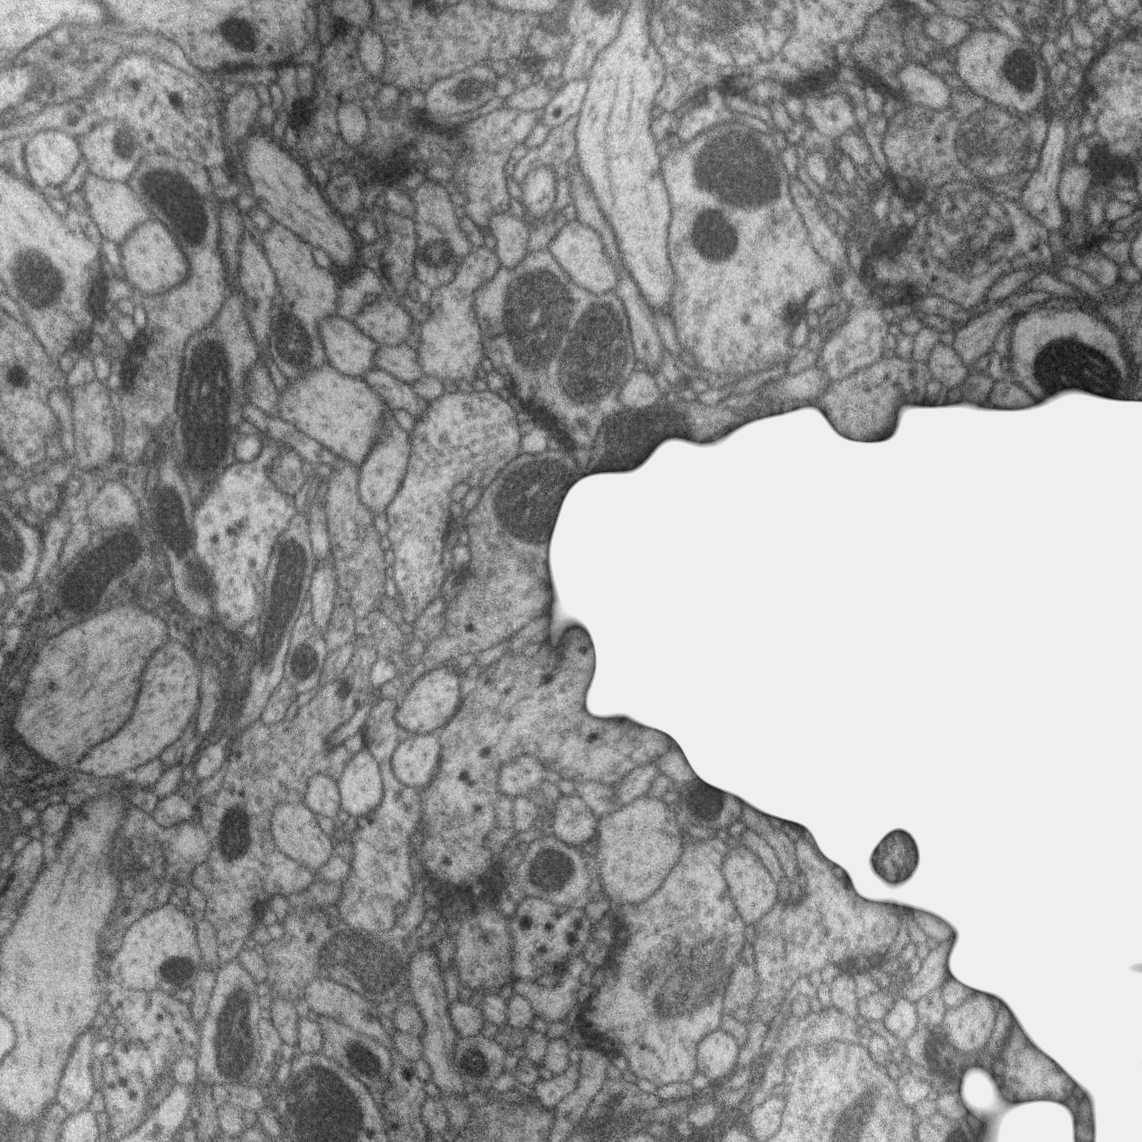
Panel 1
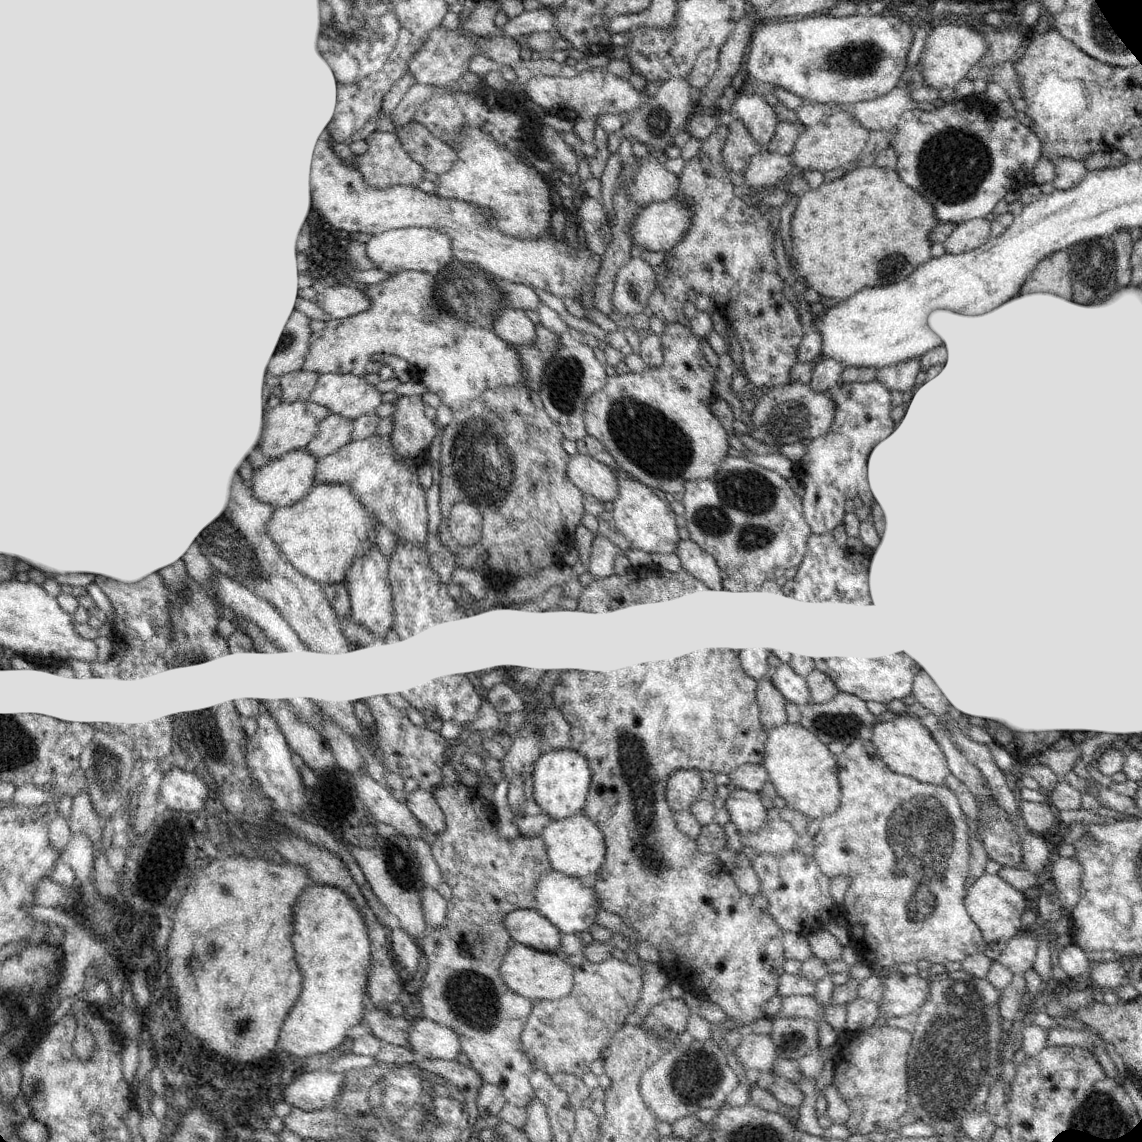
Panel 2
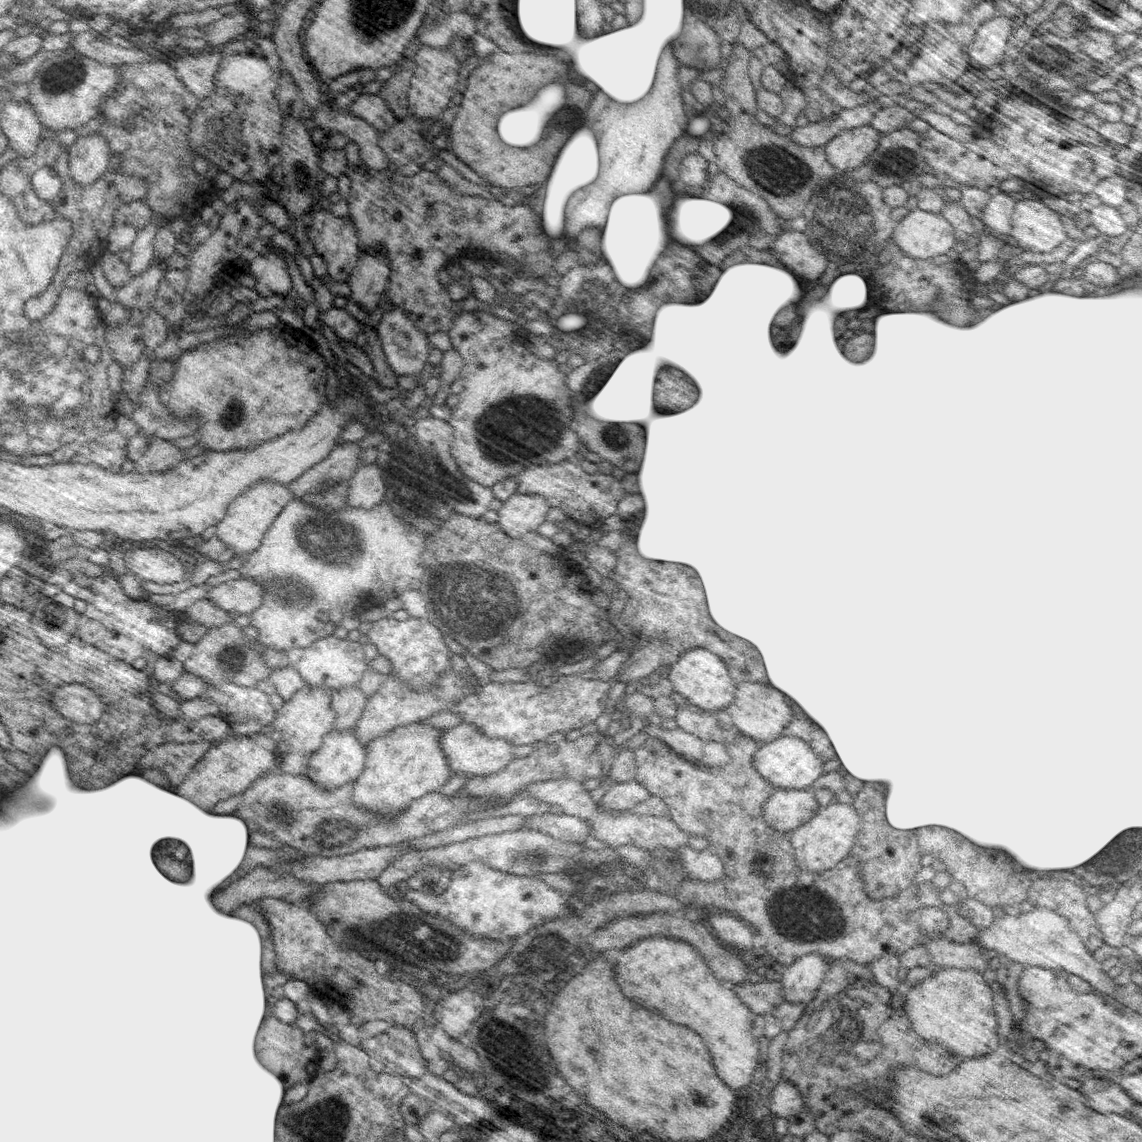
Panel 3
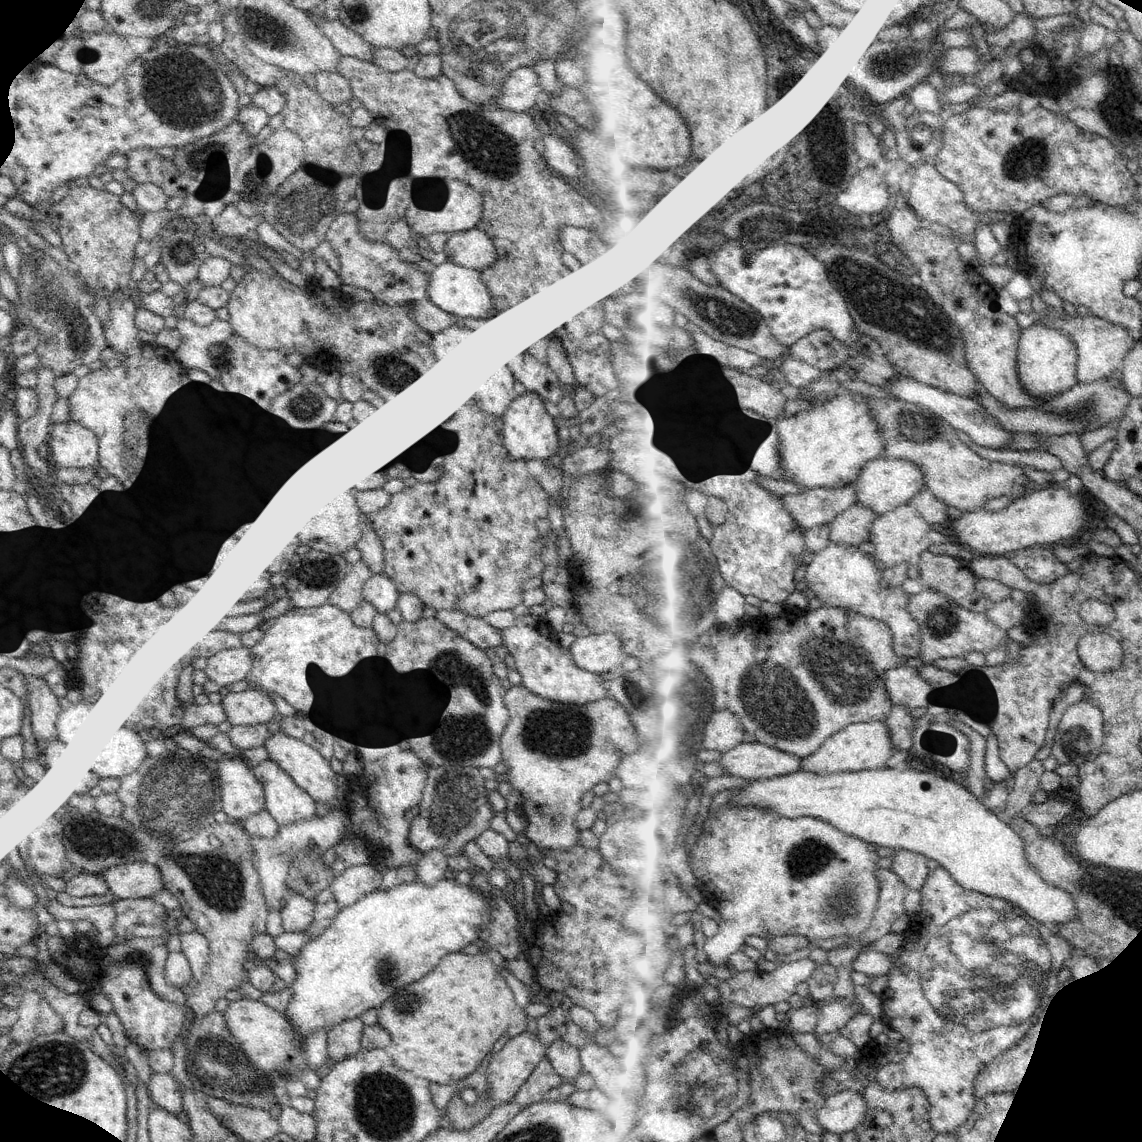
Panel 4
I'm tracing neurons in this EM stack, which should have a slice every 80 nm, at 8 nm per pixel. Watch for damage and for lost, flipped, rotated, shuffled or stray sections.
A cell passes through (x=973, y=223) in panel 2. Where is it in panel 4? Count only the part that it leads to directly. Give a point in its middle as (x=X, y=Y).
(x=344, y=1039)

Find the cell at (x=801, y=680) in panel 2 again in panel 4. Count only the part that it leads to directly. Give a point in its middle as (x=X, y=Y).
(x=379, y=590)

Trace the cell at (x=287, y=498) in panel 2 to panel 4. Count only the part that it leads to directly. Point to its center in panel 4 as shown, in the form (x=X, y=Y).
(x=883, y=486)

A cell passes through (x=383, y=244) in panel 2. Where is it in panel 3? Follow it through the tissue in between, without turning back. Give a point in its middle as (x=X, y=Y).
(x=250, y=515)

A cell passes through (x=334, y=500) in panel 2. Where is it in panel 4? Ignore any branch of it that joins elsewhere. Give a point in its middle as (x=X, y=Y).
(x=826, y=446)

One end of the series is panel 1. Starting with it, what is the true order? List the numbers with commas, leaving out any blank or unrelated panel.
1, 4, 3, 2

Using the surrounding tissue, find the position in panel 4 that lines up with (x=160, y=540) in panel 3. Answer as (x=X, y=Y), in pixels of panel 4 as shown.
(x=939, y=778)

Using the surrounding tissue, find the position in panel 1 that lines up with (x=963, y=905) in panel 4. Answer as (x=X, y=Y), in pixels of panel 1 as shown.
(x=680, y=57)

